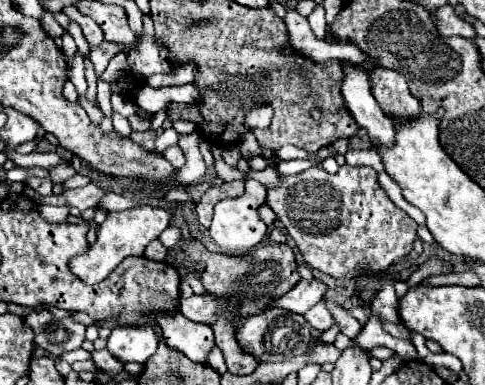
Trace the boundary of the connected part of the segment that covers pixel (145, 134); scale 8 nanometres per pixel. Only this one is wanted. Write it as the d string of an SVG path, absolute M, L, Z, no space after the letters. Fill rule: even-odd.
M139 131L139 133L133 133L131 139L137 143L137 145L143 145L145 149L155 149L155 137L157 137L157 131Z

